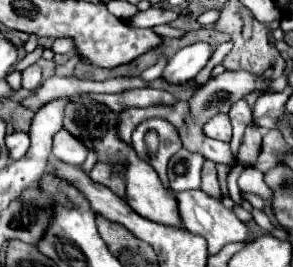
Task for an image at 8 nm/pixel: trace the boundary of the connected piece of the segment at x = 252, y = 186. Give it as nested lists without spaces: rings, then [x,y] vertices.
[[[254,168],[242,170],[242,174],[240,174],[240,178],[238,178],[238,186],[240,186],[242,192],[254,192],[254,194],[262,196],[264,202],[270,202],[272,192],[270,192],[270,188],[268,188],[266,182],[264,182],[264,174],[262,174],[262,172],[258,172],[258,170],[254,170]]]

